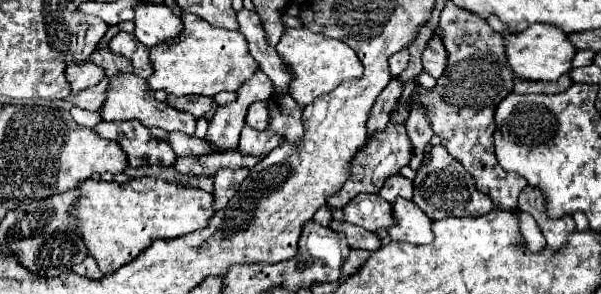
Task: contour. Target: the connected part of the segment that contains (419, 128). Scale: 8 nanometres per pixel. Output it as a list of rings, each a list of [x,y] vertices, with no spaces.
[[[414,105],[414,107],[412,107],[410,117],[408,117],[408,121],[406,121],[406,133],[408,133],[408,137],[410,137],[410,141],[412,141],[412,147],[414,147],[412,159],[410,159],[408,167],[410,167],[412,171],[418,171],[420,165],[422,165],[424,149],[426,149],[426,145],[430,143],[430,139],[432,139],[432,135],[434,135],[434,133],[432,133],[432,127],[430,127],[430,121],[426,119],[426,113],[424,113],[424,109],[422,109],[420,105]]]

